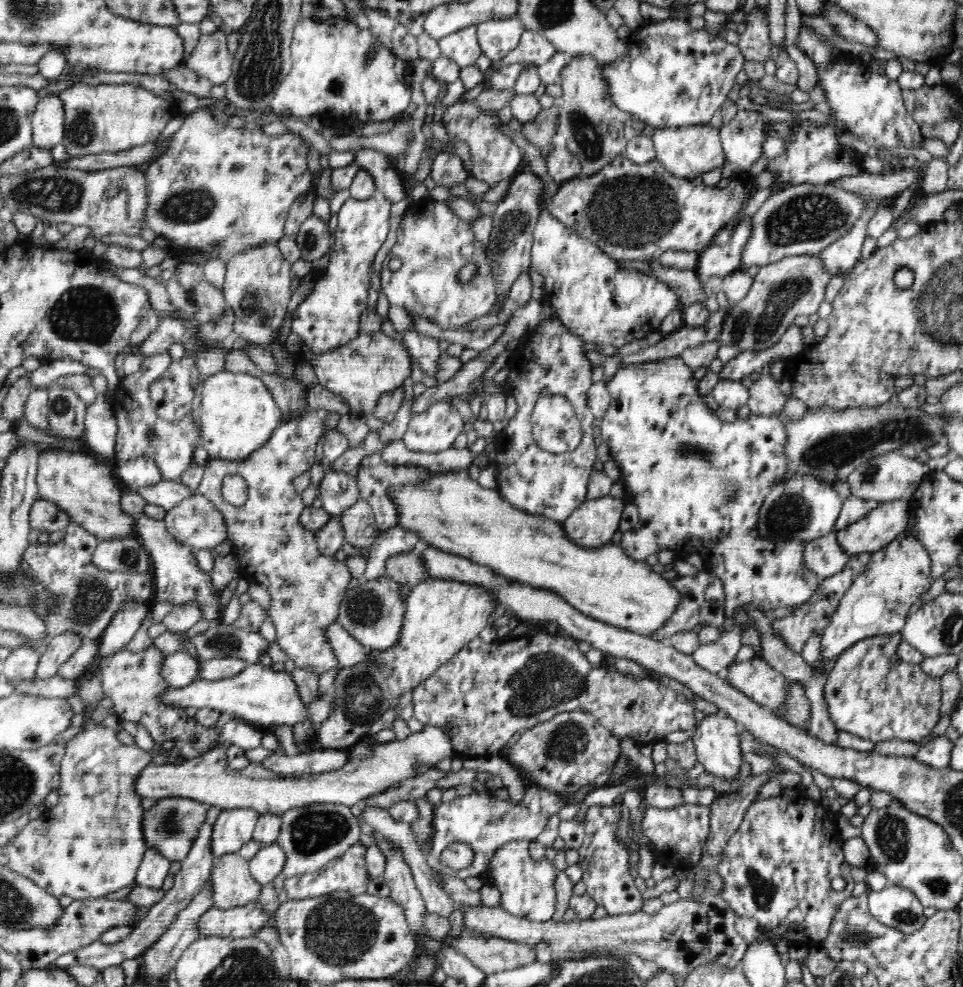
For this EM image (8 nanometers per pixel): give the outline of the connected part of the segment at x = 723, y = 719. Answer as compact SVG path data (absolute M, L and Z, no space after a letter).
M710 714L695 723L692 737L695 754L697 755L696 761L702 762L705 770L714 774L714 776L730 781L737 778L740 765L744 762L736 726L738 726L738 723L726 714Z

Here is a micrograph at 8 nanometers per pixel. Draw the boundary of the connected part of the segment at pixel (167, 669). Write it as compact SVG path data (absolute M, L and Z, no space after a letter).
M174 651L162 662L162 677L169 688L182 689L195 682L199 667L199 661L188 652Z

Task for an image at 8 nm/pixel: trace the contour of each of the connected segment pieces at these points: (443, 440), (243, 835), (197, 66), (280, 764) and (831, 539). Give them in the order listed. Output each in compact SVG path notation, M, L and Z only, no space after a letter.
M434 402L420 414L412 416L401 441L408 450L428 453L440 452L453 447L458 434L465 430L464 426L462 416L451 402Z
M251 808L223 810L216 818L212 840L214 858L239 852L240 848L252 840L253 833L261 814Z
M214 31L201 34L197 47L186 58L184 66L214 85L226 83L233 72L235 55L228 51L226 34Z
M312 747L310 751L286 755L275 752L267 756L261 763L264 769L270 769L279 775L301 775L338 770L348 761L348 749L324 749Z
M830 531L814 541L808 541L803 551L803 561L820 581L841 572L851 558L839 546L836 531Z

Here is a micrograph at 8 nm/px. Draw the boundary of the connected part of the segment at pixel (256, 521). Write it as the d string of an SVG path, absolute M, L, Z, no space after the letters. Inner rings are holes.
M308 406L304 414L298 417L283 419L280 426L274 430L268 442L254 450L248 458L242 461L227 461L211 458L205 466L203 478L196 492L210 499L216 510L226 521L227 538L232 541L232 552L238 562L239 571L250 580L266 587L272 598L268 614L276 627L275 640L280 648L294 661L296 667L312 667L314 673L322 674L336 666L338 659L326 638L326 626L338 622L338 614L347 587L352 580L346 562L339 562L332 557L322 557L317 547L315 531L306 529L300 523L300 514L304 510L304 502L300 493L295 491L293 480L303 472L310 470L314 464L314 450L320 437L326 436L325 420L330 414L326 409L311 410ZM228 475L238 475L247 484L247 499L240 506L226 505L221 492L222 479Z

